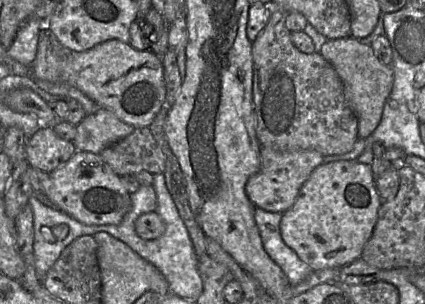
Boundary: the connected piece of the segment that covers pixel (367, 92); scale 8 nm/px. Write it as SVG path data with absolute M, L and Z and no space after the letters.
M352 36L327 41L319 53L341 79L345 100L358 119L358 138L367 138L377 128L385 101L391 92L394 80L392 66L383 64L370 45L360 43Z

